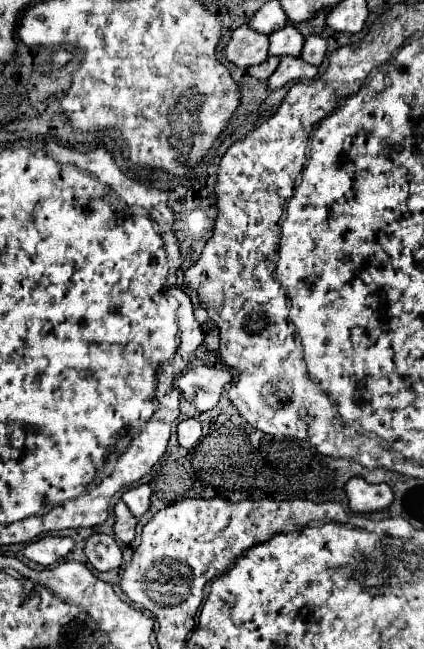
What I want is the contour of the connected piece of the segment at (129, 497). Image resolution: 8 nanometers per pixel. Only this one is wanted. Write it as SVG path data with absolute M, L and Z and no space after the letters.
M139 485L139 487L127 489L121 499L125 501L125 505L131 509L135 517L141 517L149 509L149 497L151 497L151 487Z

